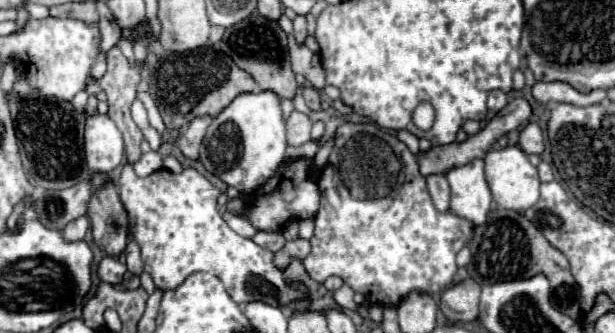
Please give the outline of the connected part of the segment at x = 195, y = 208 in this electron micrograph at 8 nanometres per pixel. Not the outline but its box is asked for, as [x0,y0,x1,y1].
[118,163,306,307]

